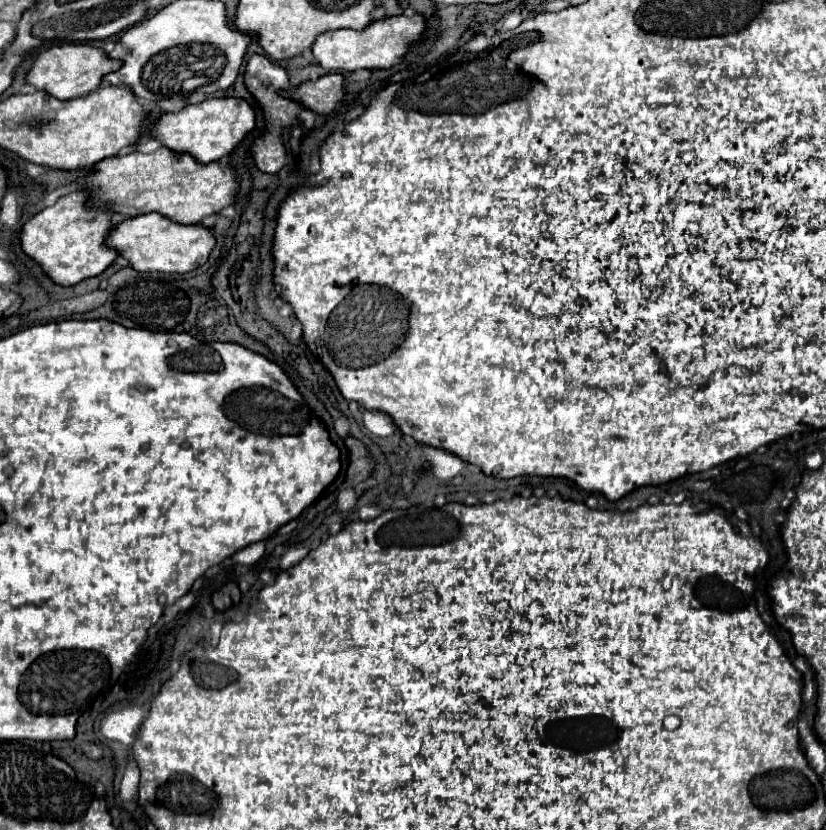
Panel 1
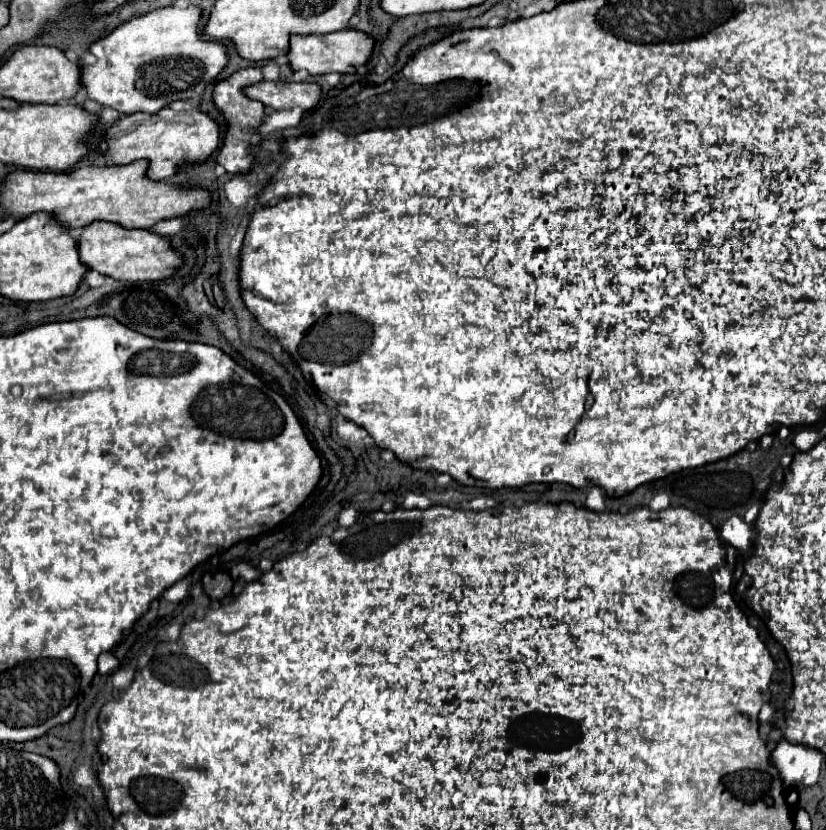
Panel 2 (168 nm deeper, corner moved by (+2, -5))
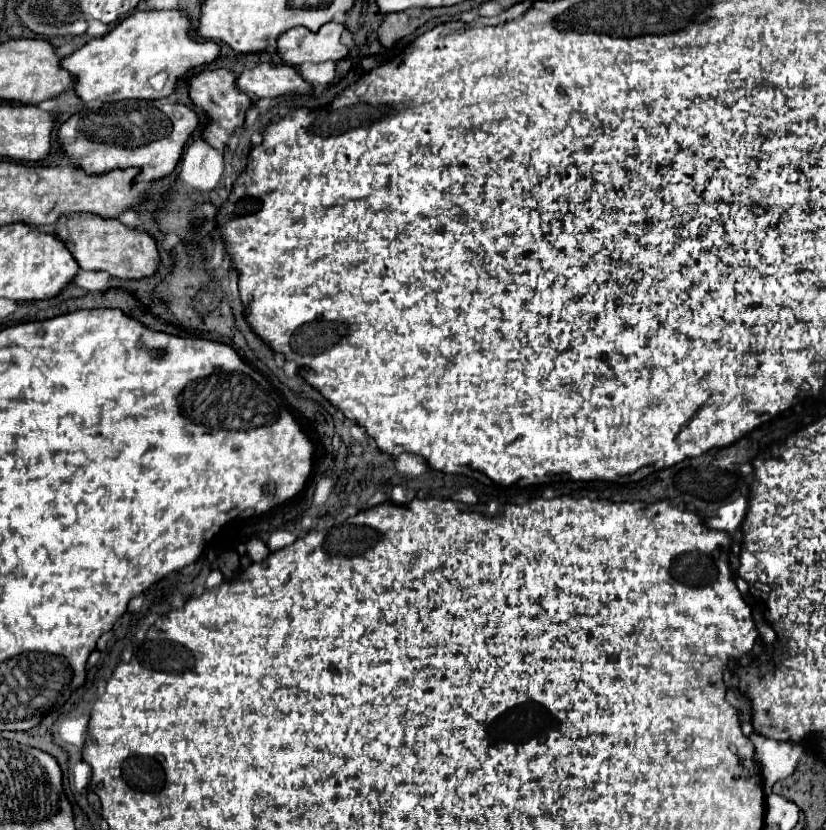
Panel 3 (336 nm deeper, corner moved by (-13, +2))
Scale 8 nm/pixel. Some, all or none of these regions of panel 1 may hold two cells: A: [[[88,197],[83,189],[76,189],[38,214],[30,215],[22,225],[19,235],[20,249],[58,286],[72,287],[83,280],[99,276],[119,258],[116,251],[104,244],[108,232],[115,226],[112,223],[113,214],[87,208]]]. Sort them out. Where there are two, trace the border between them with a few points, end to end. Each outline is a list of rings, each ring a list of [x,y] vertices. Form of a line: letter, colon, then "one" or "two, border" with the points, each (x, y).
A: one

